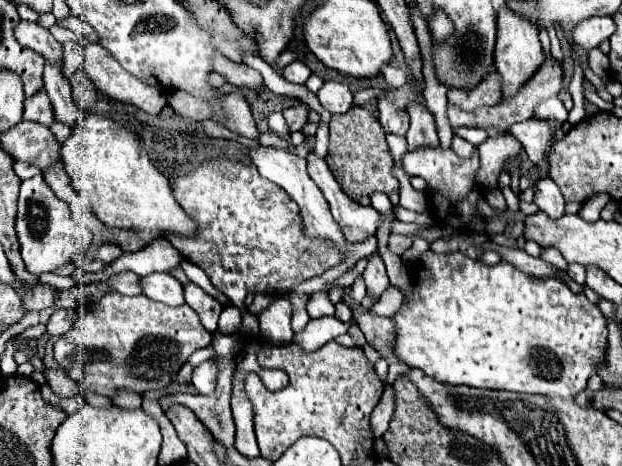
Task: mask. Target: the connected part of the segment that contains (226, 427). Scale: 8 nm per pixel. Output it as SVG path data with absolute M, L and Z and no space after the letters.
M215 357L217 361L217 389L211 396L175 394L165 395L159 399L163 411L171 409L173 405L189 407L197 419L213 433L213 437L223 445L233 445L235 439L235 425L231 417L231 389L233 389L233 375L235 375L235 359L233 357Z

